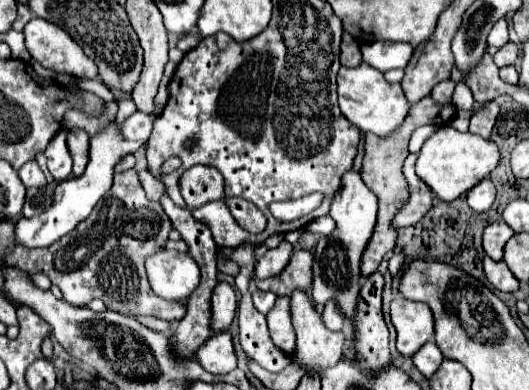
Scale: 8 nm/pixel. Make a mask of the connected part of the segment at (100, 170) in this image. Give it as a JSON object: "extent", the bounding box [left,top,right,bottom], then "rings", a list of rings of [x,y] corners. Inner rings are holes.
{"extent":[16,112,154,248],"rings":[[[134,112],[124,120],[124,124],[118,128],[116,122],[110,122],[106,128],[102,128],[96,136],[90,138],[90,162],[80,178],[68,178],[60,182],[54,190],[54,202],[46,210],[46,214],[34,216],[34,218],[20,218],[16,224],[16,242],[24,244],[28,248],[40,248],[50,246],[58,238],[72,232],[82,220],[86,220],[92,212],[92,208],[98,204],[98,200],[112,188],[114,178],[114,166],[126,156],[136,152],[140,146],[146,144],[150,132],[152,132],[154,116],[146,116],[142,112]]]}

